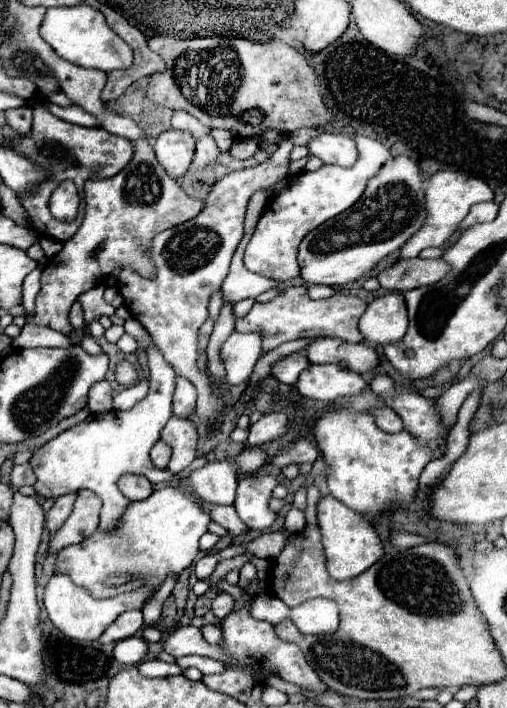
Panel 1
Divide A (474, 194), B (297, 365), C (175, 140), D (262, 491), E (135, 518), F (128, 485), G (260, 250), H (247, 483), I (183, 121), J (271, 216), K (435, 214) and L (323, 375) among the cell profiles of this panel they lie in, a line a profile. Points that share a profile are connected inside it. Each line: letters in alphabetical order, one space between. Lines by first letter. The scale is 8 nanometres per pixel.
A K
B
C
D H
E
F
G J
I
L

